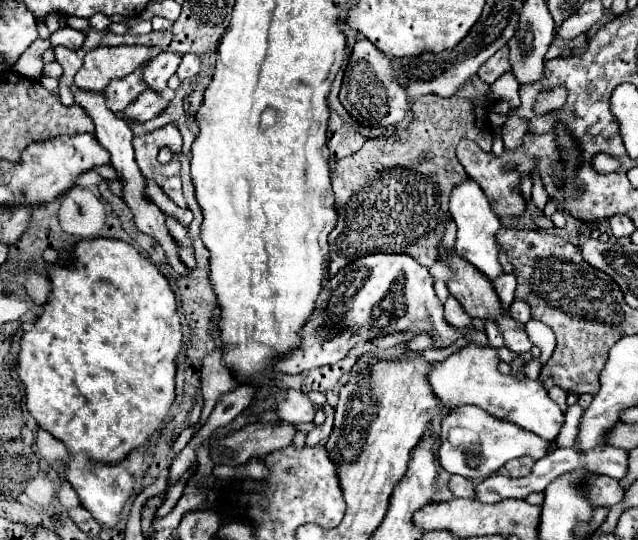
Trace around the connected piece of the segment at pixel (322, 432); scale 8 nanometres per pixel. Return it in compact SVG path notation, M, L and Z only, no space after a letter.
M326 403L322 405L324 413L326 413L326 421L322 425L318 425L316 429L312 429L306 437L306 445L308 447L316 447L316 445L324 445L332 433L332 427L334 427L334 409Z

